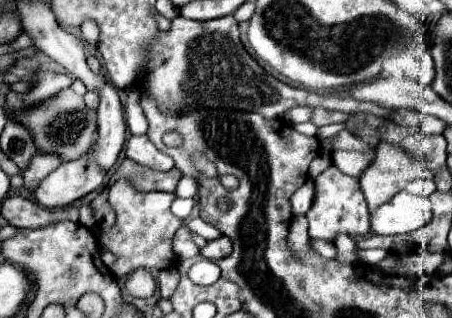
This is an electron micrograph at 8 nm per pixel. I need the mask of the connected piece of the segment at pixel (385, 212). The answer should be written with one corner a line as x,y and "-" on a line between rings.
398,192
390,202
382,204
374,212
372,230
374,234
406,234
432,220
430,200
420,200
416,194

